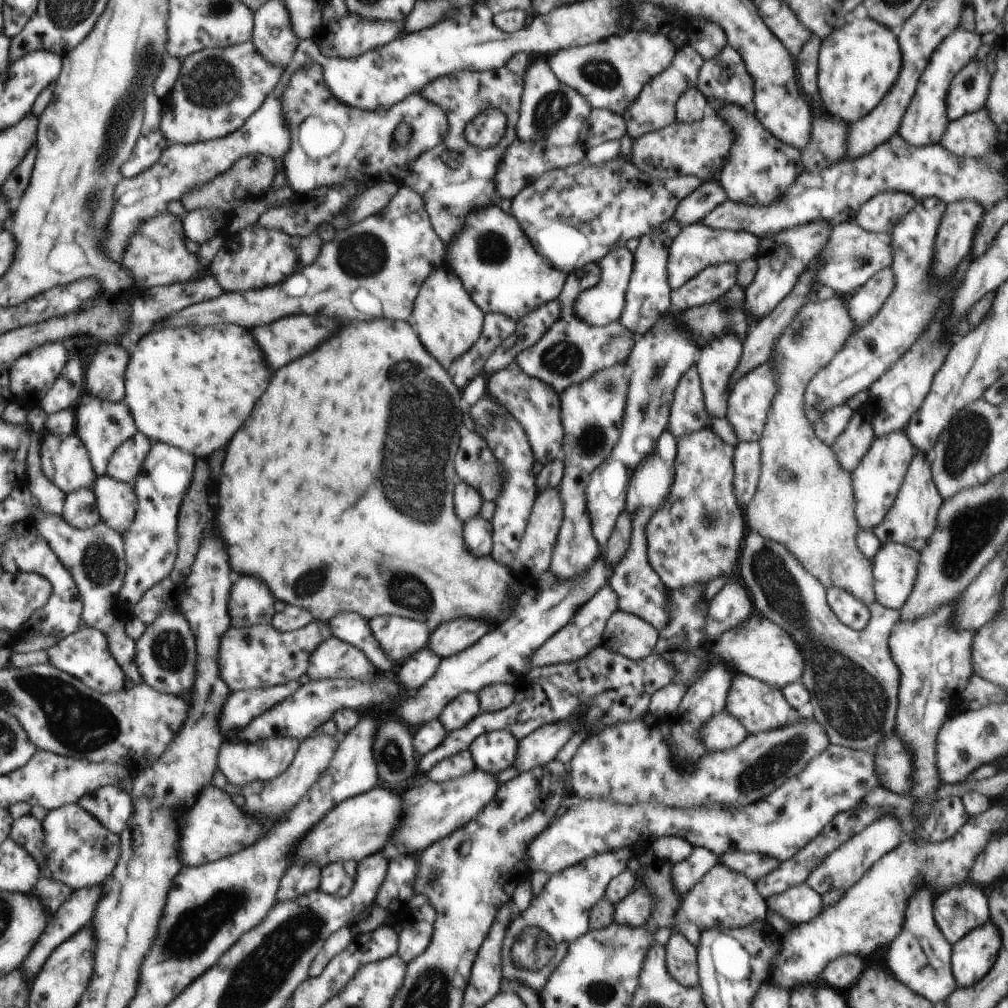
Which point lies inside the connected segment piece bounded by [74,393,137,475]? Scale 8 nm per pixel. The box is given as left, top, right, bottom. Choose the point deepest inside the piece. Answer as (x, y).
(102, 426)

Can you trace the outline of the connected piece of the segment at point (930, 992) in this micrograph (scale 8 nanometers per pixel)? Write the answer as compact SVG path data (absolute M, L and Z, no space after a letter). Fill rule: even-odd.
M922 888L916 892L914 900L910 900L906 908L906 924L900 932L900 936L890 944L886 952L886 964L892 970L892 974L910 988L910 992L920 994L933 1006L951 996L956 986L956 980L951 972L952 945L942 936L938 930L934 916L932 916L932 892L928 888Z

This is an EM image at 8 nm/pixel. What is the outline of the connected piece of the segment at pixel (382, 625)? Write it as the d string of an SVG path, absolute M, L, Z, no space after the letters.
M397 615L368 619L368 626L384 656L392 658L394 666L426 647L431 636L428 626L419 620Z

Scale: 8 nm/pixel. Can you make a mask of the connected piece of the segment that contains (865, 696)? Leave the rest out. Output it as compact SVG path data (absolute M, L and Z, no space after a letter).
M749 528L745 532L739 553L737 577L738 580L744 580L744 588L753 602L754 611L786 630L798 644L804 658L801 682L808 690L809 703L814 708L813 720L826 730L829 742L852 750L872 751L876 742L884 736L884 732L890 732L894 728L892 720L896 720L898 710L900 672L890 654L888 638L896 622L901 620L900 609L885 608L877 601L872 602L868 604L870 622L866 624L866 628L862 631L853 630L836 618L828 606L825 587L798 563L798 558L795 558L792 552L788 552L786 546L766 540L764 536Z

